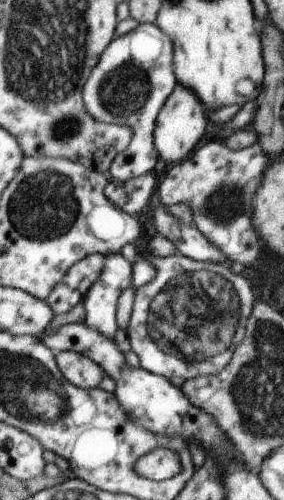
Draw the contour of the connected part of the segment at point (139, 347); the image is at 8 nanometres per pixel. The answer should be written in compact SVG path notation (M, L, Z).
M181 253L167 257L151 255L149 261L157 273L149 285L135 291L127 327L127 337L133 355L139 359L139 367L167 381L175 375L195 379L197 375L217 373L233 357L235 347L243 339L243 323L247 323L245 317L239 317L241 303L231 283L245 285L245 289L241 289L243 297L253 297L249 295L249 283L229 265L193 261Z

